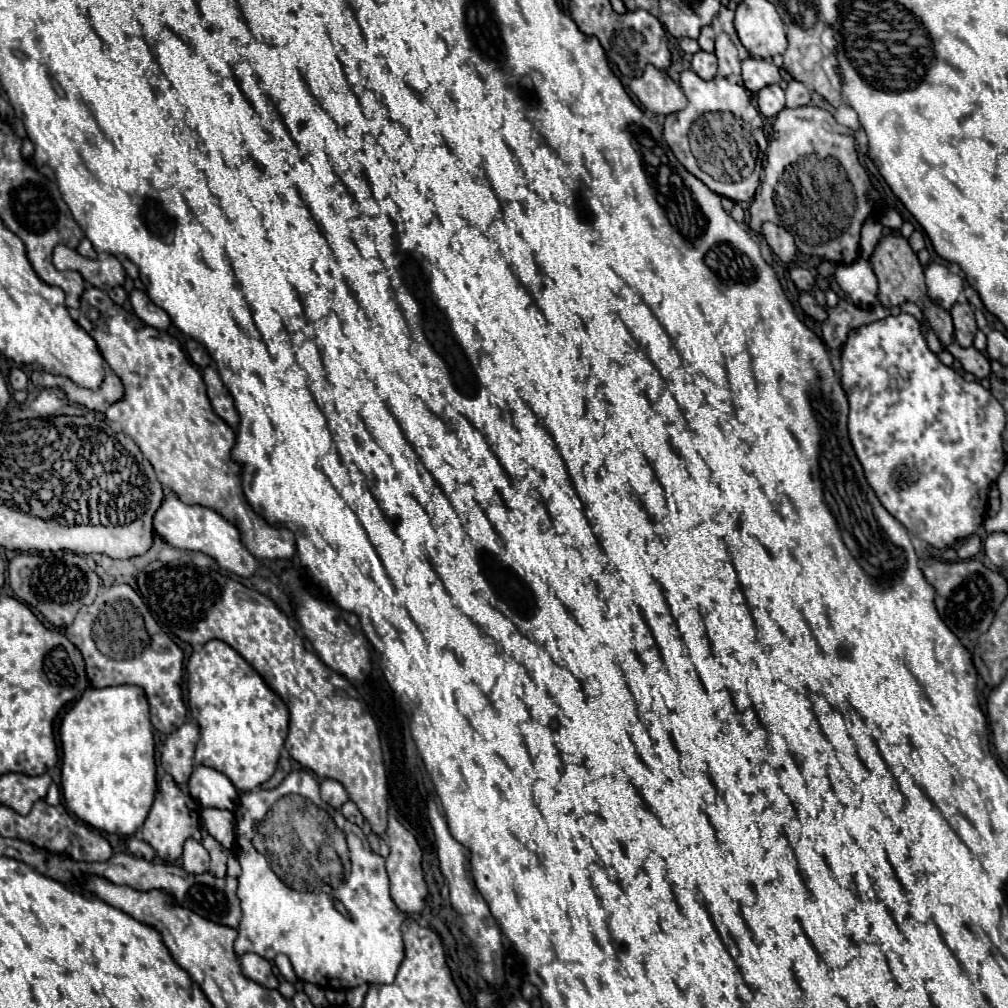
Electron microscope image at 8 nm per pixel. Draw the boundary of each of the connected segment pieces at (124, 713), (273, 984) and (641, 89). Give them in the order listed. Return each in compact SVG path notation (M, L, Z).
M109 686L109 688L87 688L81 698L63 714L61 724L59 724L59 740L61 740L61 750L63 750L63 766L61 766L61 788L63 788L63 798L67 808L77 814L83 822L91 824L93 828L105 830L105 832L115 832L115 834L125 834L131 836L135 830L143 824L145 816L149 814L149 808L153 804L153 796L157 790L155 784L155 742L153 742L153 726L149 720L149 702L145 700L145 690L137 686Z
M245 952L239 956L241 960L241 968L243 968L243 974L259 984L263 984L265 988L277 988L279 980L273 972L273 964L257 954L251 954L251 952Z
M647 64L645 72L637 78L631 78L629 90L639 98L639 102L653 114L667 116L685 108L687 98L675 80L667 72L657 70L653 64Z

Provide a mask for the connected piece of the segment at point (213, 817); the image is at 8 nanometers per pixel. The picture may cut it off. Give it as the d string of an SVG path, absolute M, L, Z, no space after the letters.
M203 808L201 810L201 826L225 848L233 848L235 844L235 816L229 810L219 808Z

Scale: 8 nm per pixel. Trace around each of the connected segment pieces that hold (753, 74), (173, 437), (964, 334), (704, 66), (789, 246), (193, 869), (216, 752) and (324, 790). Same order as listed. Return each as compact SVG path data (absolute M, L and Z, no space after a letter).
M749 56L741 62L741 76L745 82L745 88L751 92L759 92L761 88L775 84L781 80L779 68L769 58L757 58Z
M93 286L85 288L81 296L77 324L97 342L101 356L111 366L111 370L121 378L123 388L125 388L123 398L117 400L117 404L111 404L105 416L121 424L123 432L139 446L143 456L153 464L161 484L173 490L181 502L201 504L205 508L211 508L217 514L221 514L227 522L237 526L247 550L255 558L259 560L293 558L295 544L291 548L291 532L287 528L283 530L283 528L275 528L267 524L261 516L257 516L257 512L253 512L253 508L245 500L245 494L241 490L241 468L239 464L231 460L231 448L235 444L235 434L217 414L213 414L213 408L207 398L205 382L201 374L197 372L197 368L183 354L181 344L167 332L145 326L133 312L123 310L103 290L93 288Z
M957 302L951 308L951 316L953 316L953 324L955 324L955 338L959 342L961 348L969 348L973 346L973 336L977 332L977 324L975 324L975 314L971 310L971 306L965 302Z
M695 52L693 60L691 60L691 68L703 78L703 80L711 80L717 76L717 58L711 52Z
M765 222L761 234L763 234L765 240L769 242L771 250L773 250L783 262L789 262L789 260L795 256L797 248L795 248L793 236L791 236L785 228L781 228L781 226L773 224L773 222Z
M187 840L183 848L183 868L189 874L203 874L209 870L209 852L197 840Z
M211 640L187 662L189 708L201 728L195 764L223 772L239 792L251 792L267 782L279 760L289 732L289 710L285 702L265 684L229 644Z
M323 778L323 780L321 780L321 798L323 798L329 806L333 806L333 808L337 808L337 810L349 800L343 784L339 784L337 780L331 780L331 778Z

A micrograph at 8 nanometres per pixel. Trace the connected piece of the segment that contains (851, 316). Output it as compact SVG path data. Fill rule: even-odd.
M815 290L815 298L821 304L821 308L825 308L825 312L827 312L827 320L823 322L821 330L823 330L823 340L829 348L841 348L847 340L849 330L875 322L875 320L881 320L891 314L891 310L881 304L869 306L869 308L859 308L847 298L839 300L837 308L829 308L825 304L823 290Z

